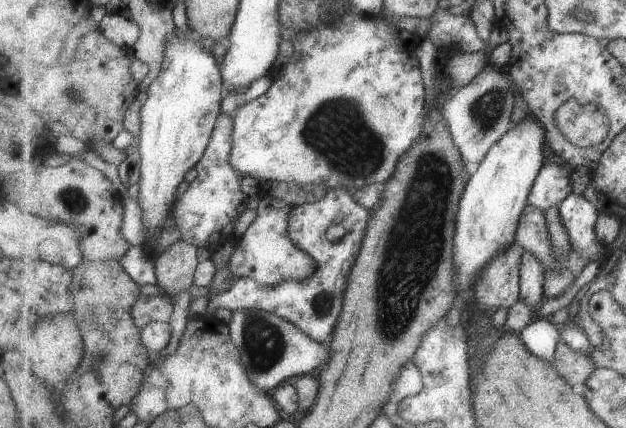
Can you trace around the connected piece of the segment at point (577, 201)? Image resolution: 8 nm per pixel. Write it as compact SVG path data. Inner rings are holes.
M571 193L559 206L561 220L568 228L572 251L579 252L589 262L598 262L602 242L596 233L601 213L599 205L589 202L582 194Z

